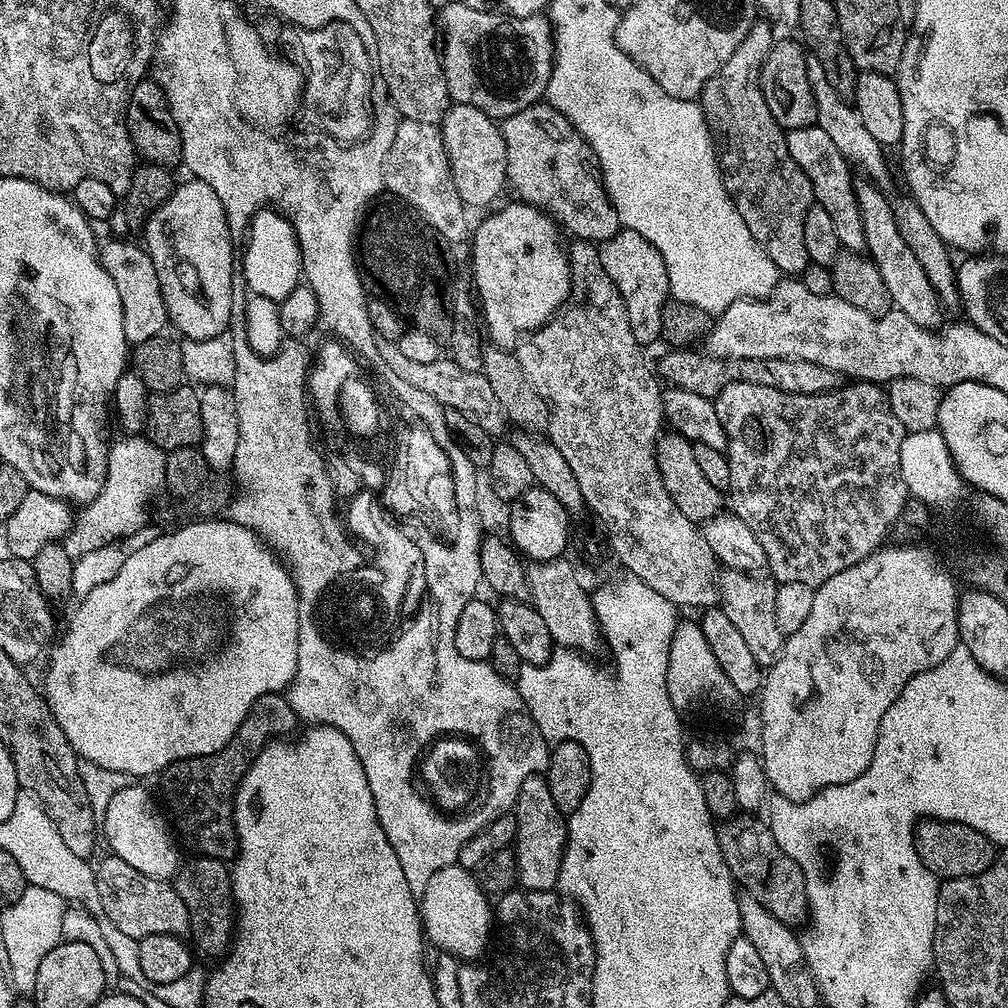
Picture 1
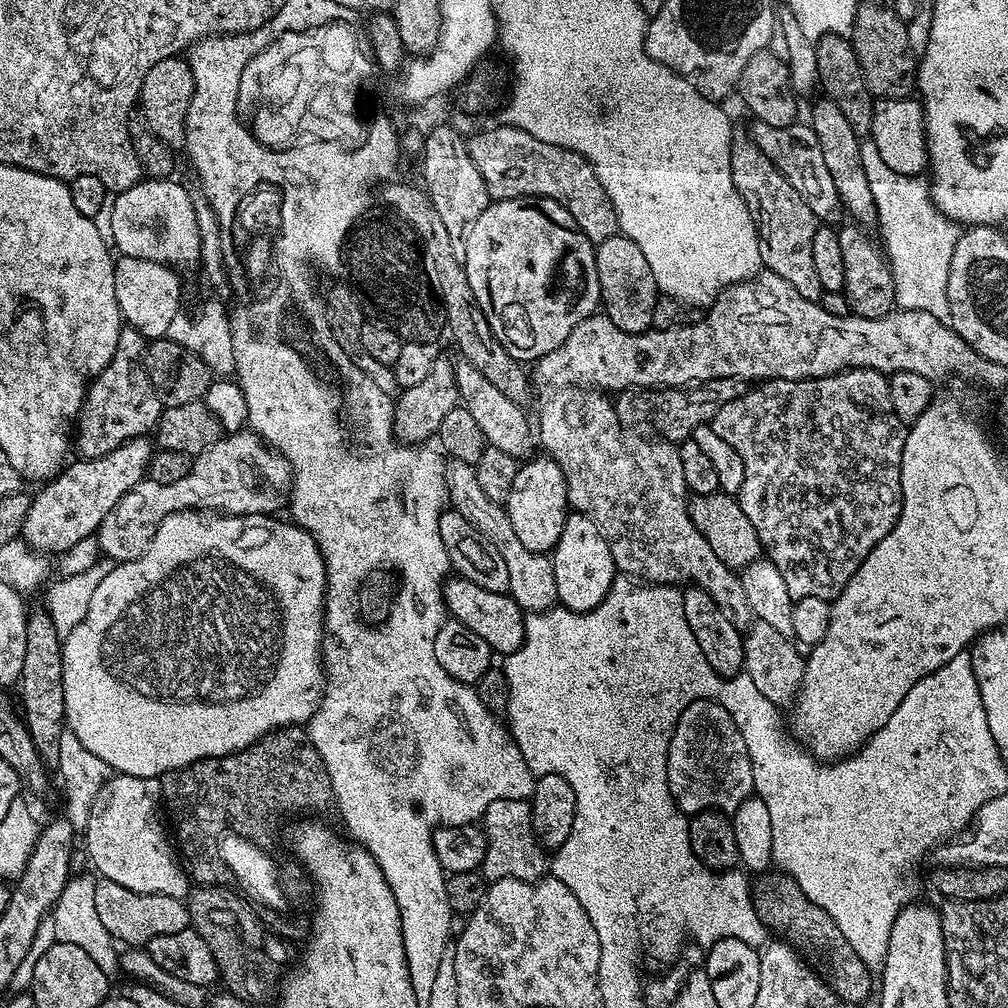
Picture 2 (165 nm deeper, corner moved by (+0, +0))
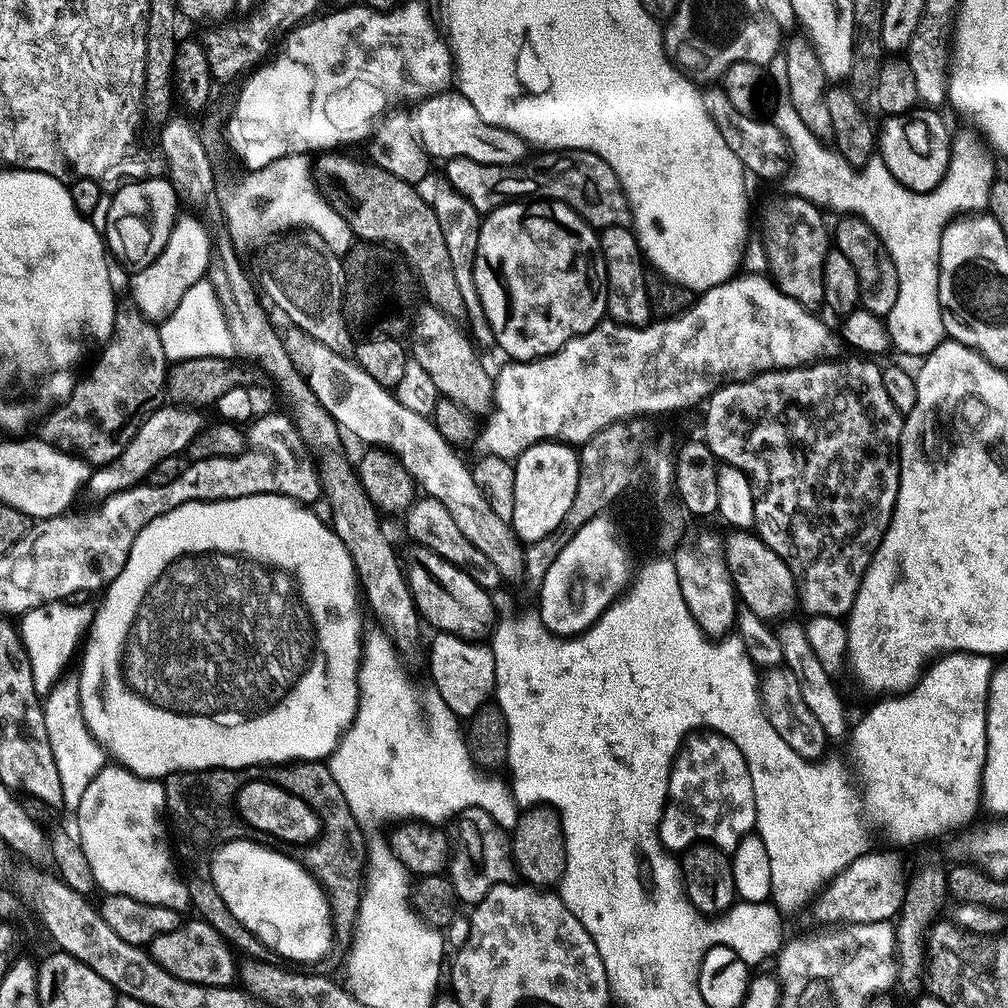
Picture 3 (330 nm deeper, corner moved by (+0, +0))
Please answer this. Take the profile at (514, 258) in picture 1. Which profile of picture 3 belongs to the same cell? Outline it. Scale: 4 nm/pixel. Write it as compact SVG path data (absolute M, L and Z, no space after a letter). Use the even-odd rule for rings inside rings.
M532 198L527 202L505 202L492 209L480 221L480 233L478 234L478 250L474 258L474 282L478 290L478 298L482 302L484 316L488 319L488 325L492 328L492 339L495 347L500 347L513 361L537 360L543 356L554 354L571 340L573 336L586 334L595 328L601 320L605 319L608 311L608 279L606 278L606 266L600 249L600 237L597 229L592 228L570 206L565 204L549 203L543 198Z

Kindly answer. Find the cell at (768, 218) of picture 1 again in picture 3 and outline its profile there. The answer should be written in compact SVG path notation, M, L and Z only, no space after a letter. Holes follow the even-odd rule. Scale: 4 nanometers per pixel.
M783 194L764 208L764 244L767 271L781 292L798 301L802 307L816 310L824 302L822 266L830 247L830 228L824 225L825 213L800 196Z

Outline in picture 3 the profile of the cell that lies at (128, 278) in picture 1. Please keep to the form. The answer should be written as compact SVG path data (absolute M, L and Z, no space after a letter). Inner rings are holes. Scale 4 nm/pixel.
M188 214L182 222L177 222L172 227L172 233L168 235L166 246L150 262L150 266L133 271L132 276L132 300L131 303L153 322L165 320L182 302L182 294L194 286L194 282L205 279L208 269L214 260L212 239L206 231L205 225L195 215Z

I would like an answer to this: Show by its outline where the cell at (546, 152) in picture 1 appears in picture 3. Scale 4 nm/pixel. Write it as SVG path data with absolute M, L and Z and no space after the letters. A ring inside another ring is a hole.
M581 148L547 151L541 156L533 155L511 166L483 164L470 158L454 158L445 163L444 176L481 214L491 212L505 203L506 198L543 198L570 206L588 225L597 230L610 226L626 228L631 225L632 214L626 194L615 177L614 170L610 170L610 166L606 166L606 162L598 158L598 154Z

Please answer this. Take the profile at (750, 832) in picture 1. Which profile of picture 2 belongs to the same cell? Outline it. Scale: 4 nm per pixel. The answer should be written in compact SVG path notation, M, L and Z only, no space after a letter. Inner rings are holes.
M775 874L776 876L765 875L757 879L754 884L754 903L758 918L764 923L765 928L776 932L777 937L783 938L797 950L809 948L812 952L817 952L820 956L828 956L832 963L832 976L840 983L838 996L841 1001L848 1004L860 1004L863 1000L868 1000L874 996L874 982L872 986L873 969L863 964L854 950L854 946L848 944L847 938L838 930L834 918L826 914L802 890L795 884L792 877L787 874ZM765 879L765 880L762 880ZM776 931L776 932L775 932ZM873 990L873 994L872 994Z

